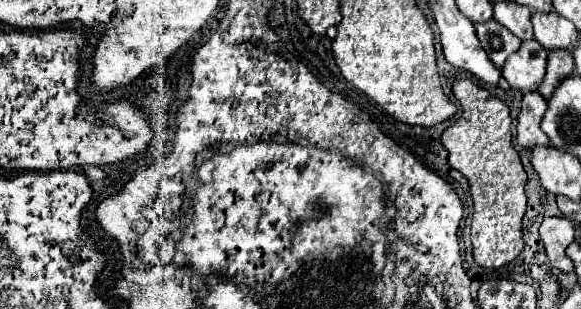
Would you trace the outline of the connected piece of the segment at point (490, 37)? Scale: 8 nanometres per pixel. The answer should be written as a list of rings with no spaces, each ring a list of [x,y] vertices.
[[[488,20],[484,24],[474,24],[476,36],[482,44],[482,48],[486,50],[488,58],[492,60],[492,64],[496,68],[502,68],[506,58],[518,50],[520,46],[520,38],[516,38],[508,28],[500,26],[496,20]]]

